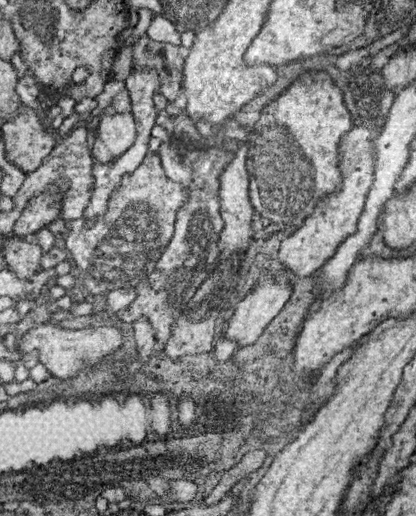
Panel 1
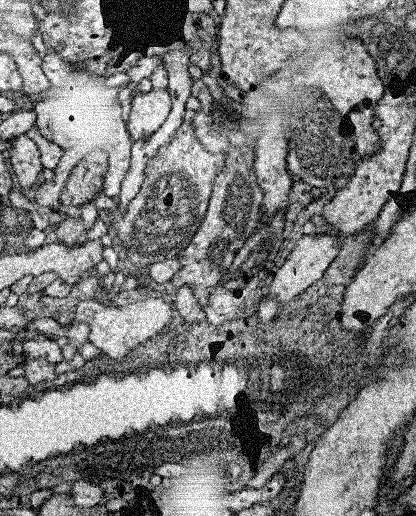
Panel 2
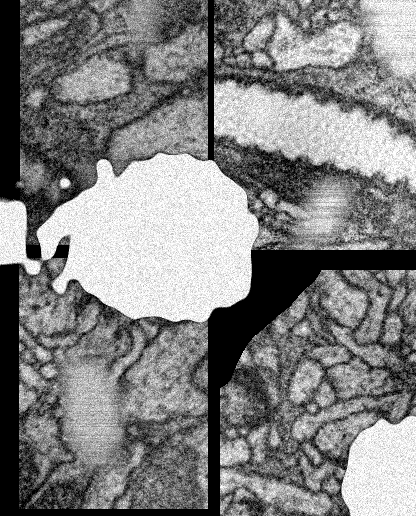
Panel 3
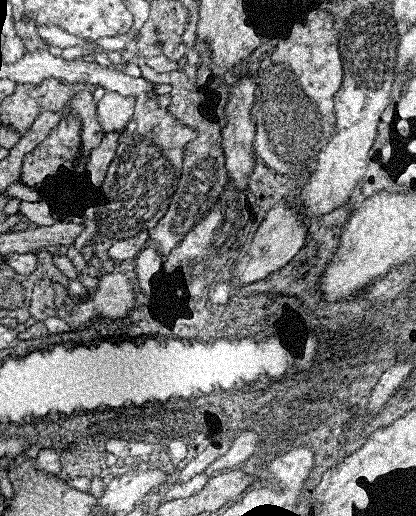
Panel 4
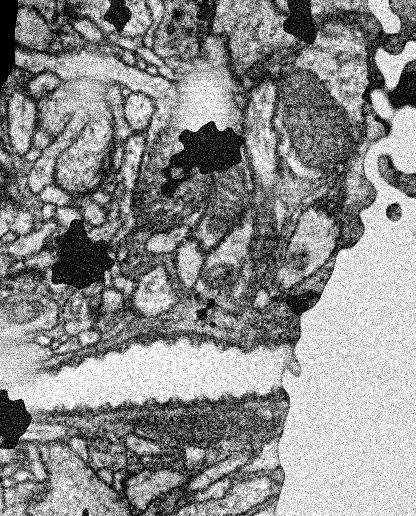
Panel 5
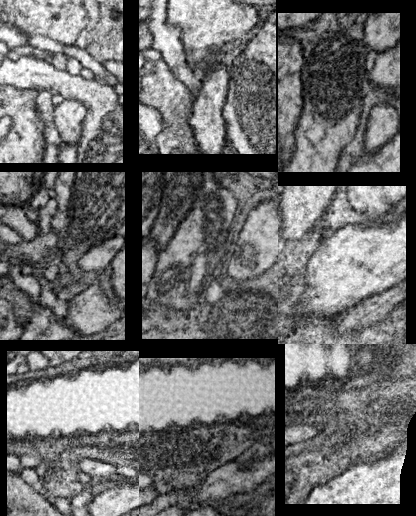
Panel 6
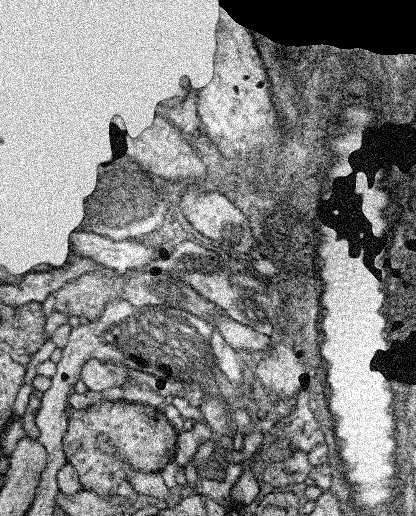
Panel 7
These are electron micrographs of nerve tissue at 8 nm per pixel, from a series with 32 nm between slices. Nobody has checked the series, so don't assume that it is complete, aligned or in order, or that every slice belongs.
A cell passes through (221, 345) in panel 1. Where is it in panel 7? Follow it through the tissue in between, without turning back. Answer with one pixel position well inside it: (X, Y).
(264, 266)

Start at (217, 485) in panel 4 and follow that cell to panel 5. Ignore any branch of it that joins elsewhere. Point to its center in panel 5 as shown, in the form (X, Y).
(247, 494)

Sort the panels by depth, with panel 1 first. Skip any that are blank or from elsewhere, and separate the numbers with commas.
1, 2, 3, 4, 5, 6, 7

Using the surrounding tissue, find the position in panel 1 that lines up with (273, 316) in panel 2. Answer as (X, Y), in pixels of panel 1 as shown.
(233, 351)

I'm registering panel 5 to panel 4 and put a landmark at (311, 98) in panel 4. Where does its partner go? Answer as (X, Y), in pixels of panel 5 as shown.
(339, 108)

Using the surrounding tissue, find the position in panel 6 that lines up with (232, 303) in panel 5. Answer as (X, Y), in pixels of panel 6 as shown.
(184, 303)

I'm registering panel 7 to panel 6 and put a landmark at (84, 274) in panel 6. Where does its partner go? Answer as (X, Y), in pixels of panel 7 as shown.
(246, 382)

